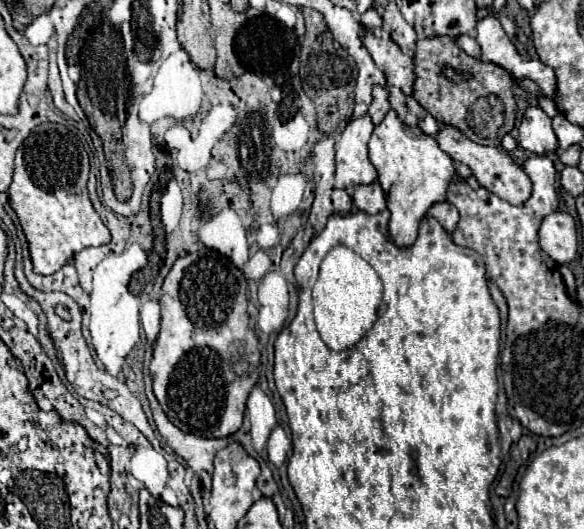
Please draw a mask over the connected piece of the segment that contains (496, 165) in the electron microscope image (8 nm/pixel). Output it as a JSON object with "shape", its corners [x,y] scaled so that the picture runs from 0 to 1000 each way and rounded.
{"shape":[[[752,234],[752,257],[745,257],[752,280],[759,287],[765,287],[776,302],[786,302],[793,310],[800,310],[810,325],[810,333],[817,336],[817,344],[824,352],[830,352],[837,363],[851,367],[854,374],[875,382],[875,386],[896,386],[906,367],[909,367],[909,340],[902,336],[902,329],[892,321],[889,310],[878,306],[878,299],[854,280],[844,276],[824,276],[807,268],[800,257],[793,257],[793,250],[786,250],[786,242],[772,238],[772,234]]]}

